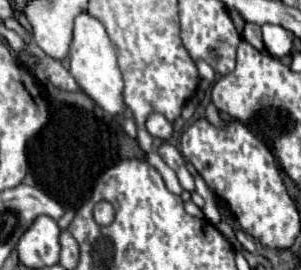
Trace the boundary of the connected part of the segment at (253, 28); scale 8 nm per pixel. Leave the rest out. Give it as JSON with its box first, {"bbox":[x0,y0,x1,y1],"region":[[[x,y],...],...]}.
{"bbox":[242,22,264,50],"region":[[[246,22],[244,24],[244,32],[242,32],[244,40],[248,44],[252,44],[256,50],[264,50],[264,44],[262,44],[262,32],[260,32],[260,26],[258,24],[252,24],[252,22]]]}

